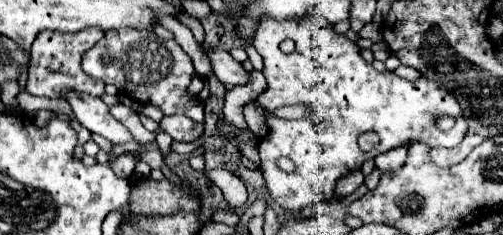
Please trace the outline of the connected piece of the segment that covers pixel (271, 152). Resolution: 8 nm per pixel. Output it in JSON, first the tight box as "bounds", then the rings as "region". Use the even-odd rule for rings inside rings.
{"bounds":[254,17,468,211],"region":[[[264,17],[264,23],[260,23],[256,29],[254,47],[264,61],[262,73],[268,81],[268,87],[258,97],[258,103],[262,103],[270,113],[268,117],[270,131],[258,143],[260,163],[262,163],[266,185],[270,189],[272,199],[286,211],[298,211],[314,201],[332,199],[334,185],[340,177],[344,177],[354,169],[360,169],[366,159],[374,159],[384,151],[390,151],[398,145],[410,145],[414,141],[428,143],[430,147],[456,147],[468,131],[468,123],[464,119],[460,103],[442,85],[436,85],[436,81],[426,81],[426,77],[420,77],[418,81],[410,83],[390,71],[378,73],[370,63],[362,59],[358,45],[350,41],[346,35],[336,33],[332,23],[324,21],[322,17],[304,17],[300,21],[272,21],[270,17]],[[284,39],[292,39],[296,43],[296,49],[290,55],[284,55],[278,49],[278,45]],[[284,105],[306,105],[312,109],[310,109],[310,115],[304,119],[280,119],[274,115],[274,111]],[[434,115],[452,115],[456,119],[456,125],[444,133],[434,125]],[[366,131],[374,131],[380,137],[380,143],[376,145],[376,149],[368,153],[360,151],[358,147],[358,135]],[[280,157],[292,159],[296,167],[294,173],[284,173],[278,167]]]}

